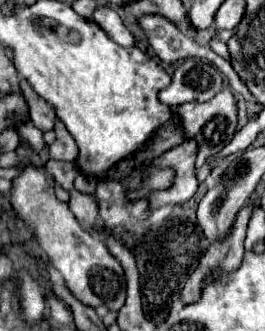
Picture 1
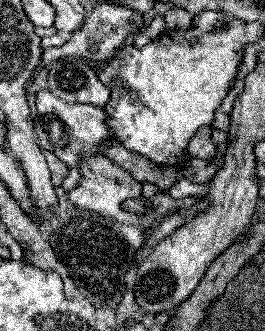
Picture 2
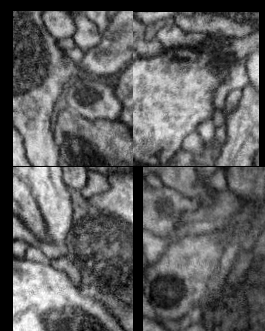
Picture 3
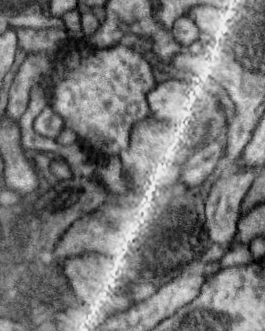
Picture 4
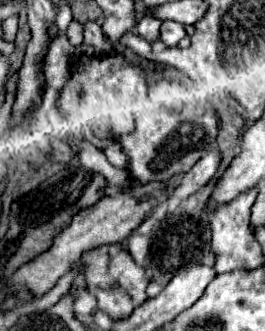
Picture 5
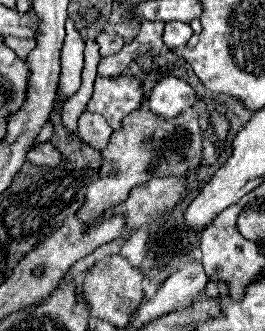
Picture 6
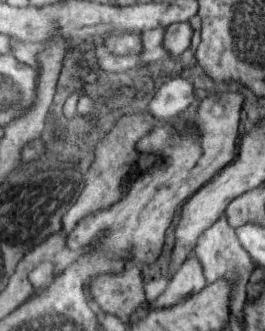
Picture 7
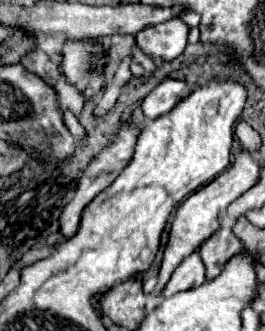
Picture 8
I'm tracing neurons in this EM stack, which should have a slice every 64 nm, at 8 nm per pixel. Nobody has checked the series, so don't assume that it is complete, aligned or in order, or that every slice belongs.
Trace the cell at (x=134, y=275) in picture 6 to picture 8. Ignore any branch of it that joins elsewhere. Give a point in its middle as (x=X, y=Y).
(x=126, y=303)

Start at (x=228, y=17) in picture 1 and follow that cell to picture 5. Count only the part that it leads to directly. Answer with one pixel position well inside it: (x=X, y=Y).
(x=186, y=12)

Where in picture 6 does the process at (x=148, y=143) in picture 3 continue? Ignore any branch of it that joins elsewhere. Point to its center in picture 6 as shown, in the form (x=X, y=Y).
(x=113, y=97)

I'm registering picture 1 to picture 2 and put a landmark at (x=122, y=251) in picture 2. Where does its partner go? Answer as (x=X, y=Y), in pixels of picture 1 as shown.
(x=139, y=251)

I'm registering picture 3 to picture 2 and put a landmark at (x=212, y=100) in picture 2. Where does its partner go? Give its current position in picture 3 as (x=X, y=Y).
(x=206, y=107)

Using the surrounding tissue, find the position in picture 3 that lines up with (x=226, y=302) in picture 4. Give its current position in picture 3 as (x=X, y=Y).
(x=50, y=301)

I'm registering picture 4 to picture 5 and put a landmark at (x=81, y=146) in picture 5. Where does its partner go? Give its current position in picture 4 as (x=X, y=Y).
(x=74, y=157)

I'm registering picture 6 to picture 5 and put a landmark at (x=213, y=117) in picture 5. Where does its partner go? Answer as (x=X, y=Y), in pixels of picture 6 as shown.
(x=206, y=121)

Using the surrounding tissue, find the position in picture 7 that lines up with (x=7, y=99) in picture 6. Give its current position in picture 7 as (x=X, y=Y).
(x=5, y=96)

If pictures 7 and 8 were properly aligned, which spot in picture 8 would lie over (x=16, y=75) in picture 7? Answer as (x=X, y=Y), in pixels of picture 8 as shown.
(x=15, y=78)

